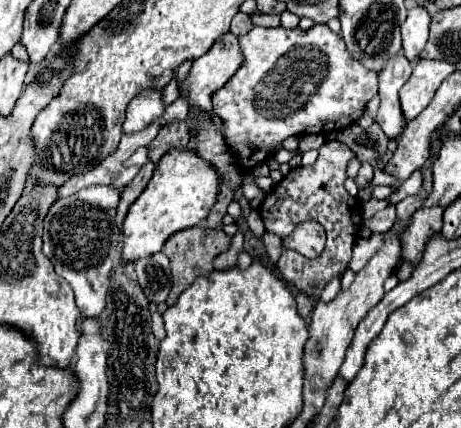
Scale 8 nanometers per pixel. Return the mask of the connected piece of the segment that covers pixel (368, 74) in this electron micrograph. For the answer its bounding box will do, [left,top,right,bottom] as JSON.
[213,24,377,170]

